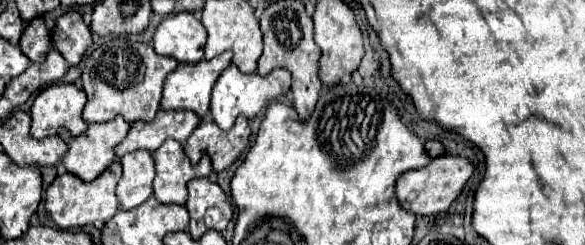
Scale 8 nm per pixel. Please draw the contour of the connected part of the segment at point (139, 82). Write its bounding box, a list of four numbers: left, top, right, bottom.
[82,37,178,123]

